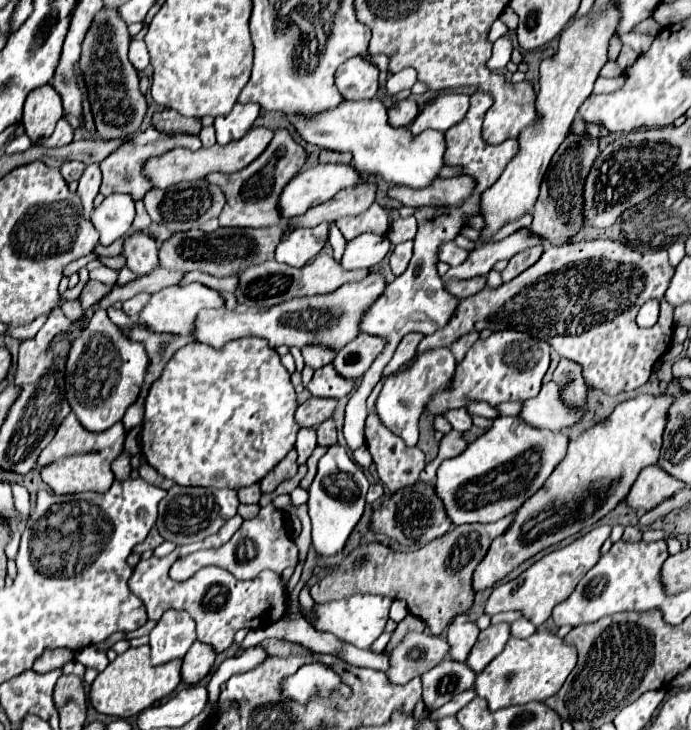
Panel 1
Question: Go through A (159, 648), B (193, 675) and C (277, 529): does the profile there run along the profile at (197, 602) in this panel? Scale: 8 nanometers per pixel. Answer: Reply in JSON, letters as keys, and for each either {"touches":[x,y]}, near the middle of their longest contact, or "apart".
{"A":{"touches":[189,616]},"B":{"touches":[207,646]},"C":{"touches":[215,565]}}

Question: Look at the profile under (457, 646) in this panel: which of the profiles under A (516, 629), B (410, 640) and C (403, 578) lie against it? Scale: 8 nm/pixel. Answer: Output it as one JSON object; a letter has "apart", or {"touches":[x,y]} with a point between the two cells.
{"A":"apart","B":{"touches":[447,647]},"C":{"touches":[452,620]}}

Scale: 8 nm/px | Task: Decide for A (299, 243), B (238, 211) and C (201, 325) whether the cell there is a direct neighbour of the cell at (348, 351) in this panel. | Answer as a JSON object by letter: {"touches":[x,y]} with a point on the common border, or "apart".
{"A":"apart","B":"apart","C":{"touches":[348,342]}}

